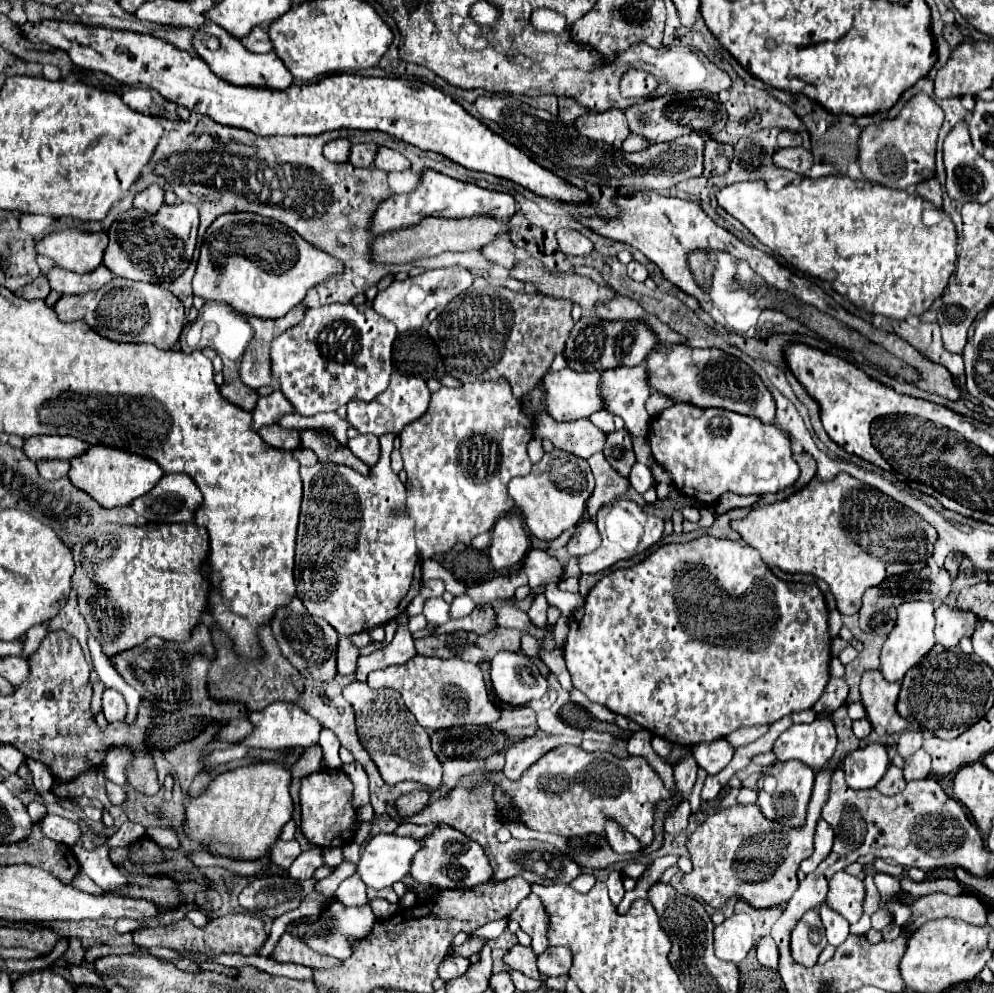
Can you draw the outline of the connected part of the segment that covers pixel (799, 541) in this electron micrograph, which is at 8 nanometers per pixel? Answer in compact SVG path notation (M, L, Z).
M838 474L830 482L810 480L802 490L790 494L786 500L768 506L754 506L746 518L730 522L730 526L742 536L748 546L760 552L762 560L770 568L776 566L792 574L806 572L824 580L838 602L838 612L846 616L856 614L860 610L860 598L866 588L878 586L888 576L924 568L926 560L932 556L936 542L936 530L924 520L920 520L916 512L894 502L880 490L862 484L850 474Z

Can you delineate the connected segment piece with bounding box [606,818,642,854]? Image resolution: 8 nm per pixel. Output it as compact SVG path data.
M612 818L606 822L606 838L612 846L614 852L624 854L624 852L638 852L642 846L636 836L632 836L628 830L624 830L620 824L616 824Z

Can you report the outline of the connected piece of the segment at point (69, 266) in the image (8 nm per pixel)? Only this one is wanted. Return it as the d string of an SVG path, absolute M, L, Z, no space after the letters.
M66 228L46 234L36 244L36 252L52 258L60 268L84 274L102 264L102 254L107 245L106 231L86 232L78 228Z

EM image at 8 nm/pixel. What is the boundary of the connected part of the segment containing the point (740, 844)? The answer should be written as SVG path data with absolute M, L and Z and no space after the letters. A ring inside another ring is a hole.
M834 768L816 772L816 782L806 810L804 826L784 826L764 818L758 804L736 804L708 816L686 840L692 872L682 876L684 890L710 908L720 908L730 896L746 900L754 908L786 904L798 888L798 866L814 852L814 832L822 808L828 802Z

